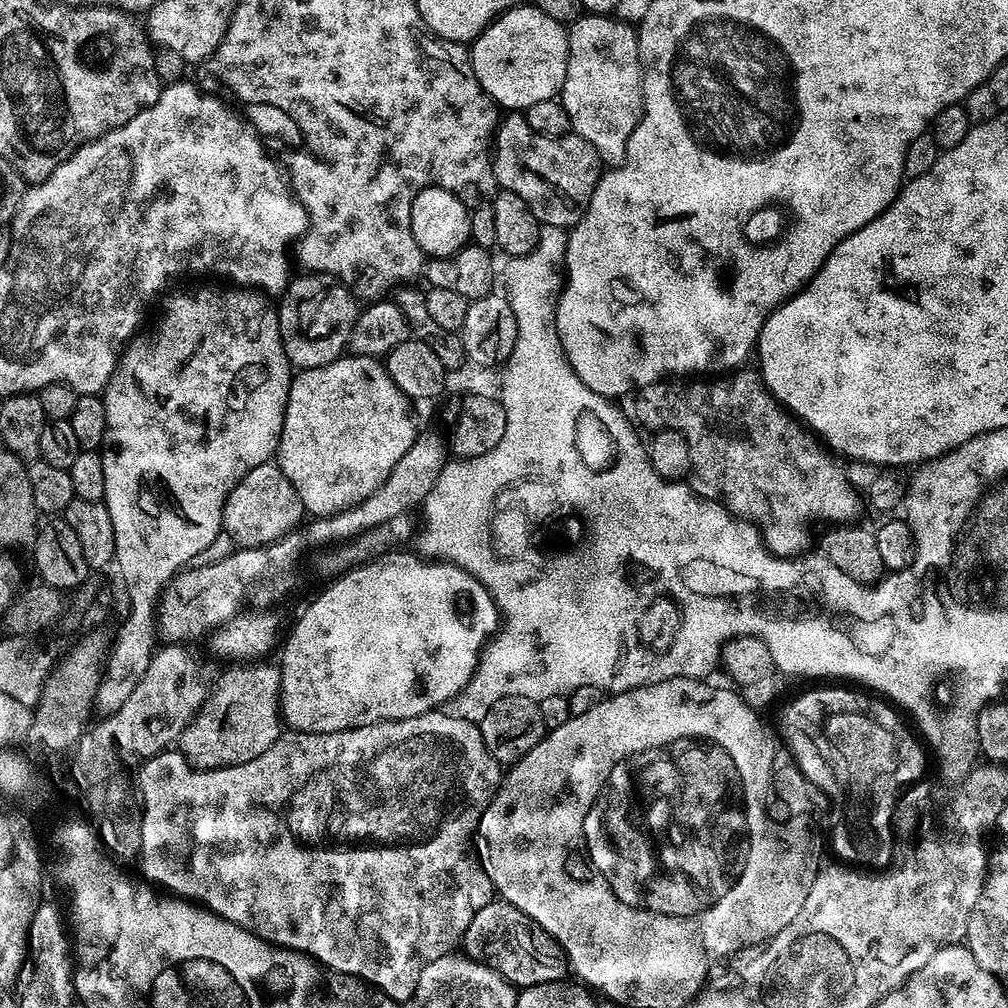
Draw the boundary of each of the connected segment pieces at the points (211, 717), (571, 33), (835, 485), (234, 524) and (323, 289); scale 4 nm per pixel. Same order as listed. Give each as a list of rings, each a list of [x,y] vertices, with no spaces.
[[[240,662],[220,676],[220,681],[211,685],[209,694],[201,705],[199,712],[185,726],[178,737],[179,751],[184,753],[184,759],[197,768],[225,768],[242,762],[250,762],[250,758],[258,758],[282,734],[282,717],[280,714],[280,670],[275,663]]]
[[[584,14],[572,21],[568,28],[566,78],[558,99],[564,105],[566,114],[570,114],[572,132],[590,142],[590,146],[598,150],[601,161],[608,163],[609,160],[612,166],[623,164],[630,134],[634,134],[644,114],[644,78],[640,71],[640,37],[637,29],[612,14]]]
[[[748,366],[741,367],[739,370],[733,371],[731,374],[724,374],[721,380],[708,380],[712,378],[665,378],[648,384],[646,387],[639,389],[635,393],[636,396],[636,416],[635,419],[648,427],[648,430],[678,430],[678,434],[682,434],[682,438],[686,438],[686,446],[690,446],[690,458],[692,459],[692,472],[704,484],[709,484],[713,488],[715,495],[719,497],[725,508],[732,513],[733,516],[746,520],[750,524],[756,525],[760,529],[760,535],[764,537],[764,545],[767,546],[775,556],[783,556],[785,558],[795,557],[808,544],[808,523],[811,520],[830,520],[833,525],[843,525],[845,522],[855,521],[856,515],[860,512],[860,500],[862,504],[862,496],[857,489],[852,487],[852,481],[849,480],[845,465],[831,451],[822,447],[821,441],[809,429],[805,428],[799,420],[793,418],[782,407],[779,400],[776,400],[768,393],[768,388],[764,381],[760,379],[759,371],[748,369]]]
[[[269,462],[254,466],[254,470],[246,473],[234,486],[234,490],[230,490],[224,503],[222,528],[232,539],[233,545],[241,548],[262,548],[289,535],[305,516],[302,498],[298,498],[298,490],[290,486],[290,478],[282,474],[279,464]]]
[[[316,274],[300,275],[304,276],[298,277],[297,280],[296,277],[289,279],[288,288],[282,293],[282,299],[279,301],[281,304],[278,304],[282,346],[284,353],[288,356],[289,364],[296,370],[326,366],[345,355],[348,340],[352,337],[356,318],[361,310],[361,305],[351,288],[339,282],[329,282]]]

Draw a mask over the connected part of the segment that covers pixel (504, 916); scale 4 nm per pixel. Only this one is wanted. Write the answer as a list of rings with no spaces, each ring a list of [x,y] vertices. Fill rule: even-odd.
[[[493,898],[474,914],[470,926],[466,926],[462,952],[471,960],[483,960],[501,972],[517,989],[562,980],[570,972],[568,956],[557,940],[522,914],[518,906],[510,906],[499,898]]]

